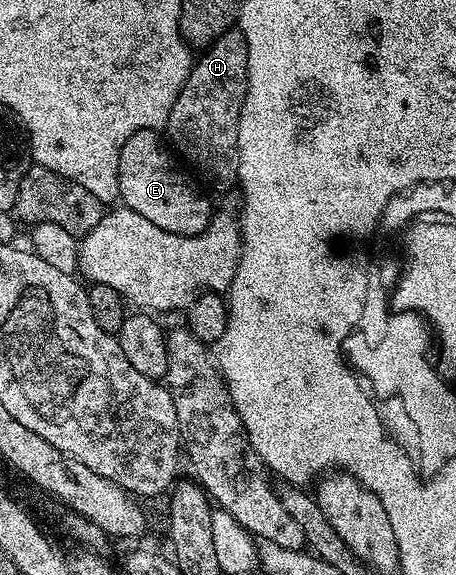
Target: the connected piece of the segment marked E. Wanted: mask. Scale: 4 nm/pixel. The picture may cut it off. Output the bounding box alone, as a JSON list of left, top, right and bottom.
[117,130,215,238]

